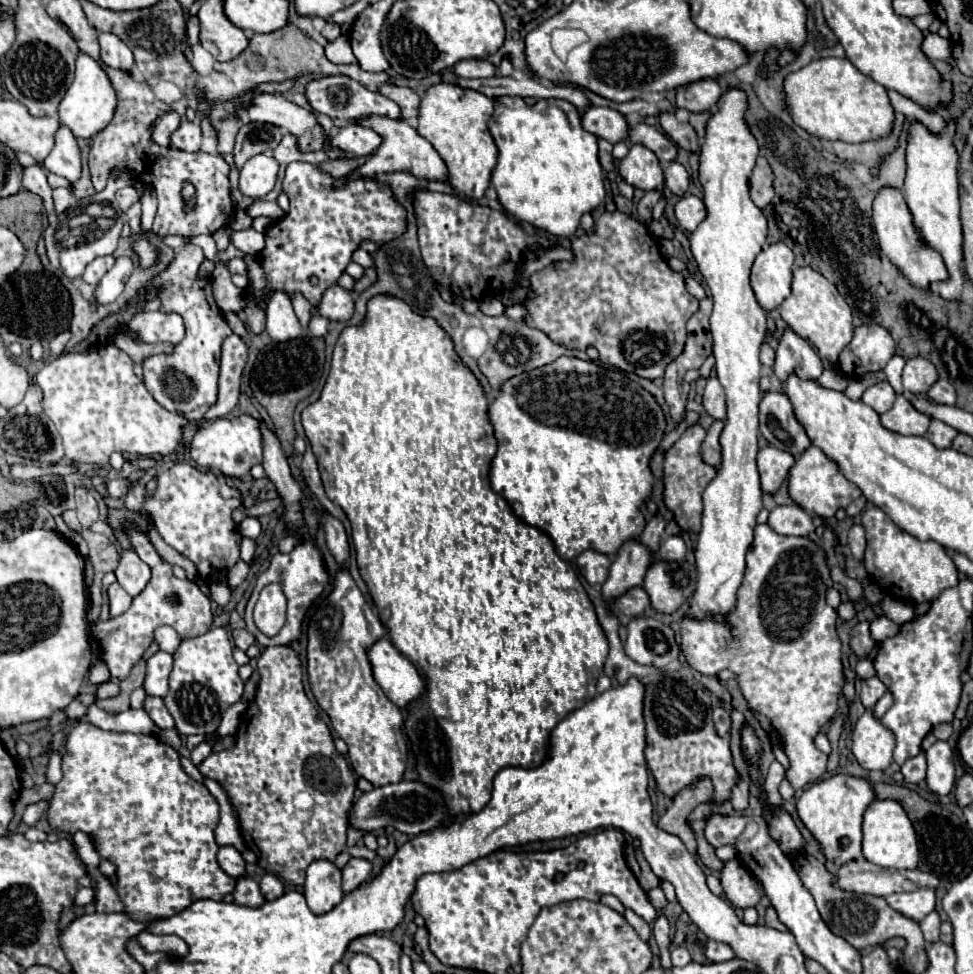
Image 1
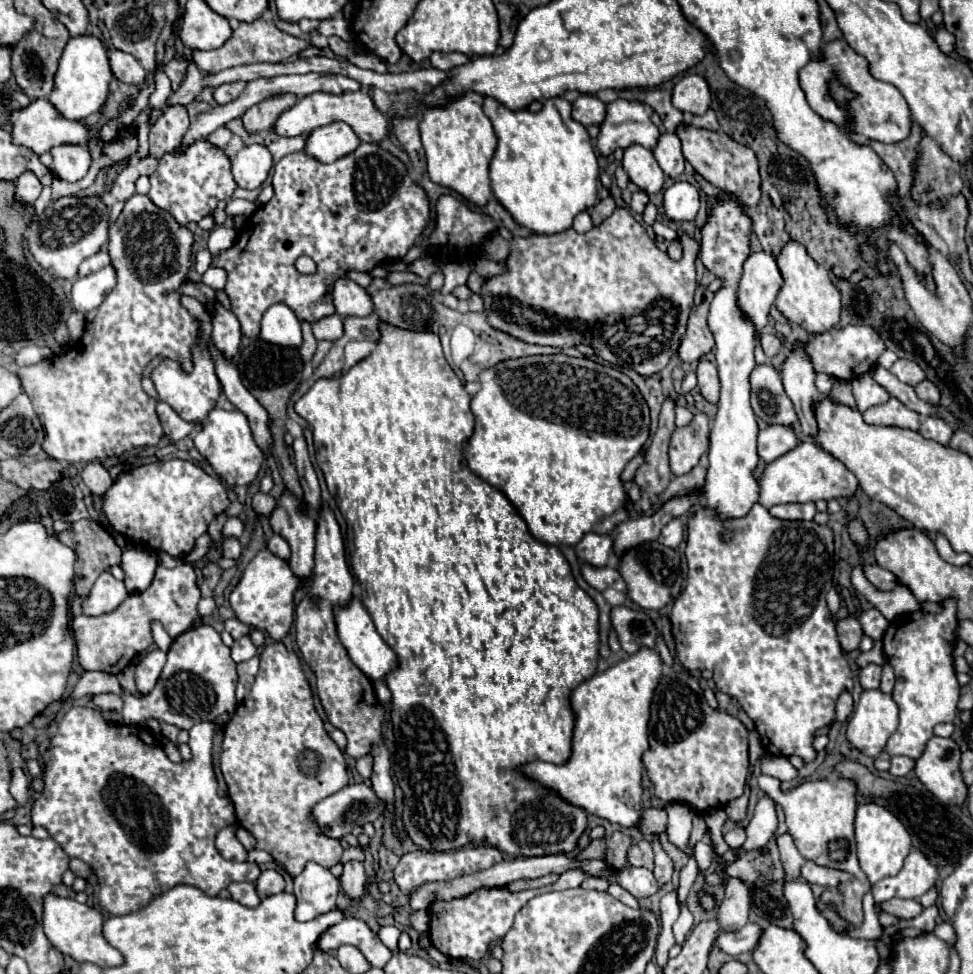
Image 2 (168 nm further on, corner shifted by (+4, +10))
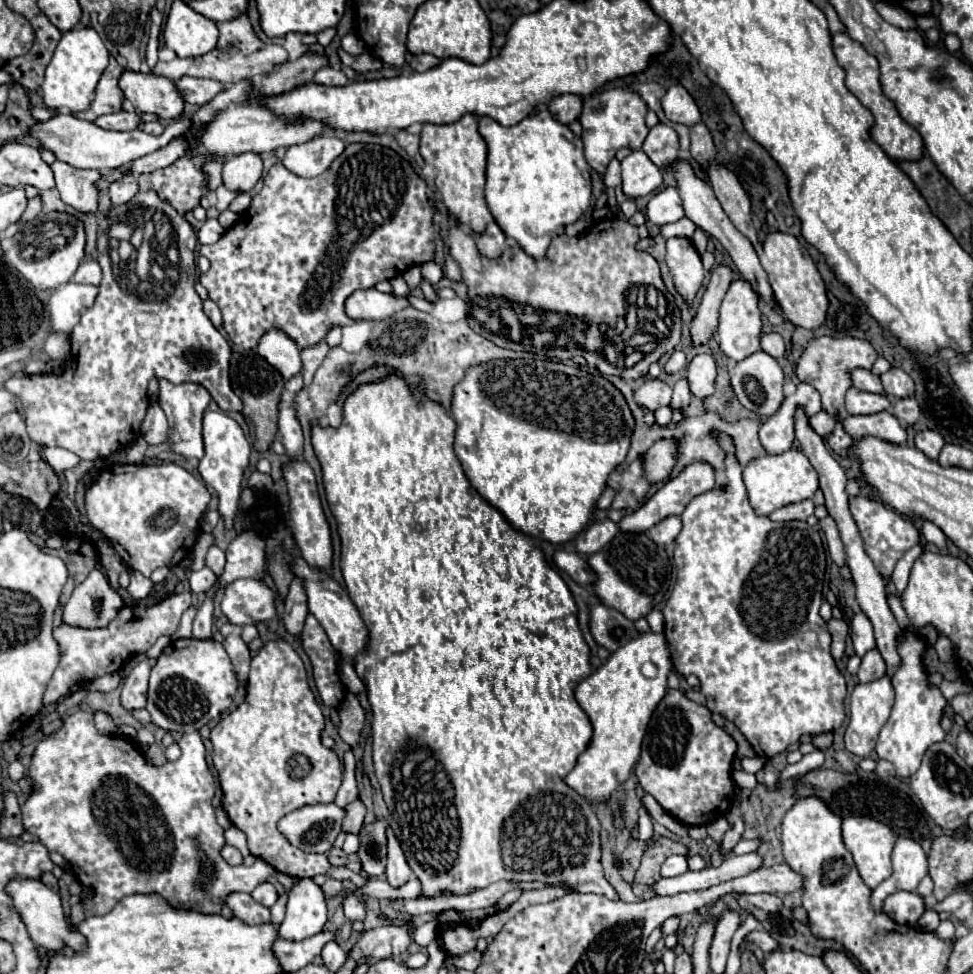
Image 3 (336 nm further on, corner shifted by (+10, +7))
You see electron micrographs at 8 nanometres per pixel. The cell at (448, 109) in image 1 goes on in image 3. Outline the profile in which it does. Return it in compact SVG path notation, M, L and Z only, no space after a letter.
M464 115L452 125L424 125L420 135L420 155L426 163L438 169L436 189L446 205L446 209L474 233L484 233L492 215L484 199L486 183L486 143L478 133L478 119L474 115Z

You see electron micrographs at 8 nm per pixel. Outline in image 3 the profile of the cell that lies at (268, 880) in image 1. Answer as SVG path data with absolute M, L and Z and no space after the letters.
M262 883L252 891L252 897L254 897L256 903L262 903L264 907L272 907L278 899L278 893L276 893L272 883Z

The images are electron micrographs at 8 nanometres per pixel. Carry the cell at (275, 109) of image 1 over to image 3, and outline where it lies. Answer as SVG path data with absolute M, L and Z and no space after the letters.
M180 77L176 81L176 89L182 95L186 103L192 105L204 105L208 103L216 93L222 91L222 85L214 79L202 79L202 77Z

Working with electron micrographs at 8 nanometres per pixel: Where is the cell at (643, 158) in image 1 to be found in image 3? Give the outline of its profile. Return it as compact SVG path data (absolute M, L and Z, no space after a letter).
M632 151L622 161L622 191L626 197L642 197L662 185L662 171L644 151Z

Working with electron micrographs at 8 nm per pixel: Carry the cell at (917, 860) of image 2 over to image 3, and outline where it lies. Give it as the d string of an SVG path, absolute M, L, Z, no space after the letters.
M896 839L892 851L892 865L894 873L872 891L874 909L883 907L884 899L894 891L916 891L918 883L928 875L926 853L914 839Z

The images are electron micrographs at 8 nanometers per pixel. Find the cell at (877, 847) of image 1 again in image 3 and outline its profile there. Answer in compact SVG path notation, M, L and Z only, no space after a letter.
M848 817L842 821L842 839L844 839L846 849L854 857L860 877L864 879L864 883L870 889L878 887L884 879L890 877L890 871L892 871L890 855L892 855L894 843L896 843L896 835L890 831L890 827L886 827L884 823L870 819L870 817Z

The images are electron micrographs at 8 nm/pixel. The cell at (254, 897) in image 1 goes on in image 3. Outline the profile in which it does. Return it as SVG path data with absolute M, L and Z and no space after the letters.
M232 893L232 895L228 895L226 905L246 925L262 925L262 923L270 921L270 909L256 903L248 893Z

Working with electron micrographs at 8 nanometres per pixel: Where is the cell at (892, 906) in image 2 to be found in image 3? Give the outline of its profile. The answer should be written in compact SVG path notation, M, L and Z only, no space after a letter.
M896 891L884 899L884 911L890 915L892 921L914 927L926 911L926 903L918 893Z

